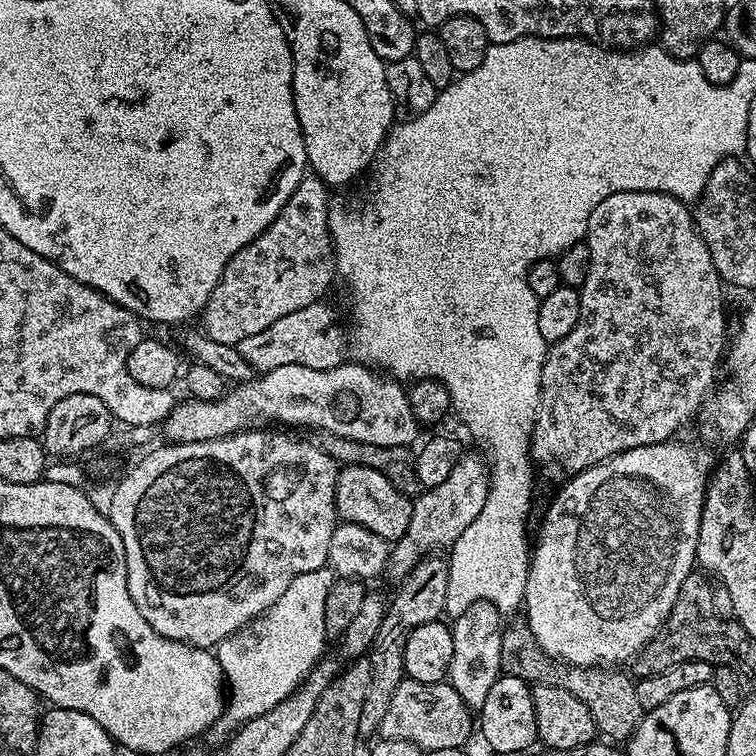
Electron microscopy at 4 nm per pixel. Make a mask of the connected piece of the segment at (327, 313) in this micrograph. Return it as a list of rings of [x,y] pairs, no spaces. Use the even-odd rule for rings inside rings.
[[[317,302],[302,310],[294,310],[294,314],[286,314],[286,318],[278,318],[274,326],[266,326],[258,334],[250,338],[242,338],[239,344],[242,358],[250,362],[257,373],[278,370],[278,366],[310,366],[314,370],[337,368],[346,360],[346,332],[340,329],[336,321],[336,312],[325,302]]]

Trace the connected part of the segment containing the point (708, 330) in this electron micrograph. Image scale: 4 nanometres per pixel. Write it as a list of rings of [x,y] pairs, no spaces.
[[[619,192],[610,194],[594,206],[588,223],[586,243],[590,250],[590,270],[586,274],[586,282],[578,289],[582,302],[582,314],[578,314],[578,322],[574,330],[566,334],[557,344],[551,345],[548,355],[544,357],[542,366],[542,382],[540,383],[540,410],[536,414],[536,425],[532,428],[530,441],[530,460],[548,476],[563,481],[564,472],[575,474],[585,468],[593,468],[612,456],[622,454],[626,450],[634,450],[638,446],[661,444],[663,440],[673,439],[676,431],[697,415],[698,409],[705,403],[709,395],[712,374],[716,363],[721,363],[726,352],[726,336],[724,340],[724,292],[722,281],[714,262],[710,258],[710,250],[706,250],[706,242],[696,232],[693,213],[685,201],[665,192]]]

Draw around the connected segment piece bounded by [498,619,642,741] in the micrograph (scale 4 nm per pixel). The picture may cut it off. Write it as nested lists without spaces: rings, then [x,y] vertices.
[[[523,619],[514,621],[504,633],[502,632],[498,636],[498,664],[501,669],[504,667],[503,671],[507,675],[536,684],[554,684],[557,688],[565,688],[586,705],[597,729],[603,735],[605,732],[606,735],[623,741],[631,733],[642,715],[642,710],[638,706],[635,683],[631,679],[628,681],[620,670],[609,670],[604,666],[573,668],[553,660],[540,649]]]

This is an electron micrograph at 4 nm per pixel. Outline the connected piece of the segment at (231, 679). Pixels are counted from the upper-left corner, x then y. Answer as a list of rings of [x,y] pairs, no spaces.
[[[327,566],[310,574],[298,574],[282,598],[268,609],[261,628],[228,636],[216,645],[214,651],[230,689],[222,717],[222,724],[226,727],[235,729],[274,710],[278,702],[292,695],[304,683],[313,666],[325,655],[324,607],[326,594],[334,588],[332,580],[334,573]]]

